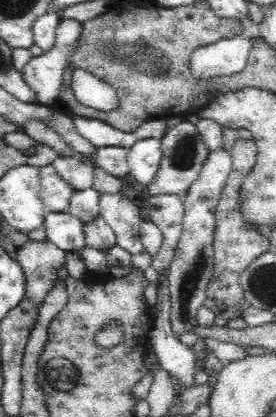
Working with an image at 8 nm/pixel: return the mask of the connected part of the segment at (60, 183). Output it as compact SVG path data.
M52 165L40 167L39 175L41 178L40 196L45 210L50 213L68 213L69 202L75 190Z

